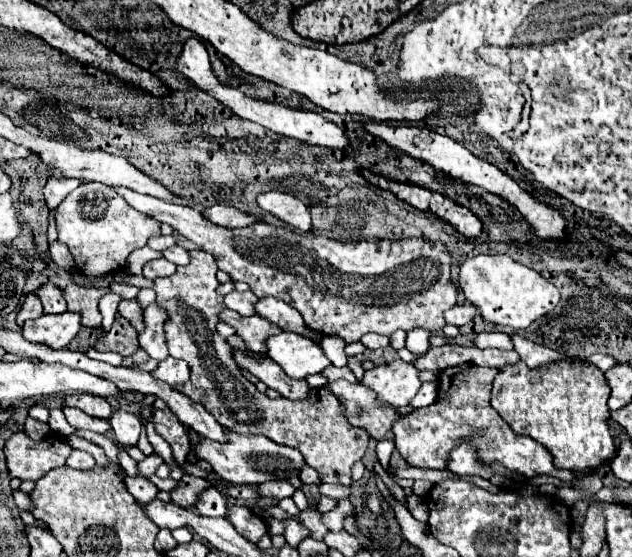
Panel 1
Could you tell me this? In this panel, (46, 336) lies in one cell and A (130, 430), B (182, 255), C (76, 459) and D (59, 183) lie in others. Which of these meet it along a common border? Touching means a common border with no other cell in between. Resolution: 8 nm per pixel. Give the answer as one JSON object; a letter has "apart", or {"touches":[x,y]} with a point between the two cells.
{"A":"apart","B":"apart","C":"apart","D":"apart"}

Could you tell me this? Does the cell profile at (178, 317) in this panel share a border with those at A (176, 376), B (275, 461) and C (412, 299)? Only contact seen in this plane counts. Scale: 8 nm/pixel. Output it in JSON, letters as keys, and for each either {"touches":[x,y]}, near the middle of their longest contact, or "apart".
{"A":{"touches":[187,365]},"B":{"touches":[270,440]},"C":{"touches":[212,256]}}

